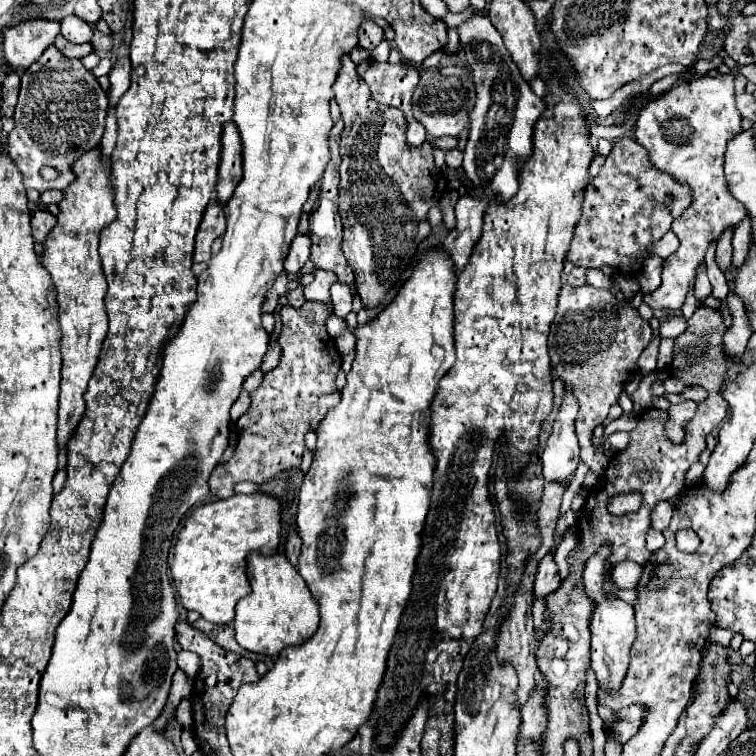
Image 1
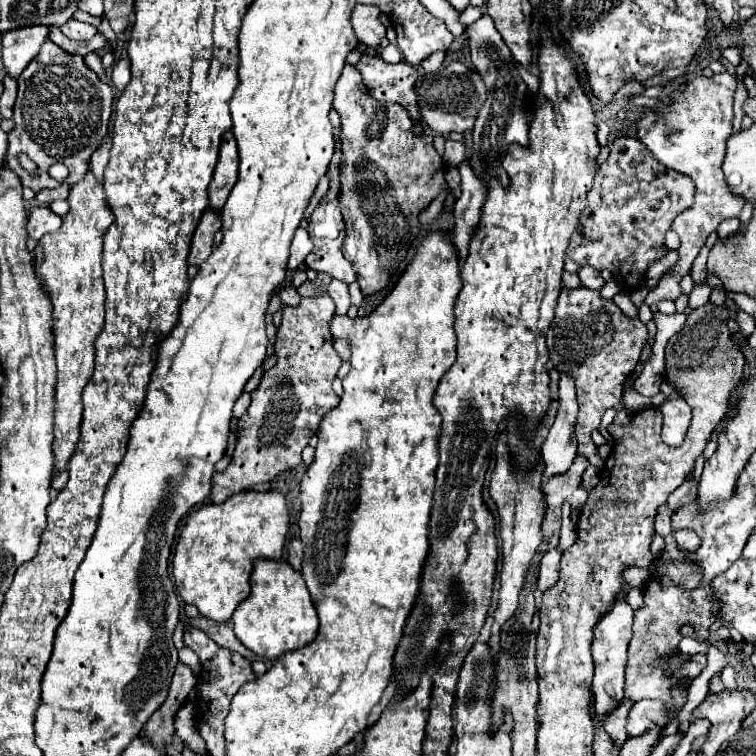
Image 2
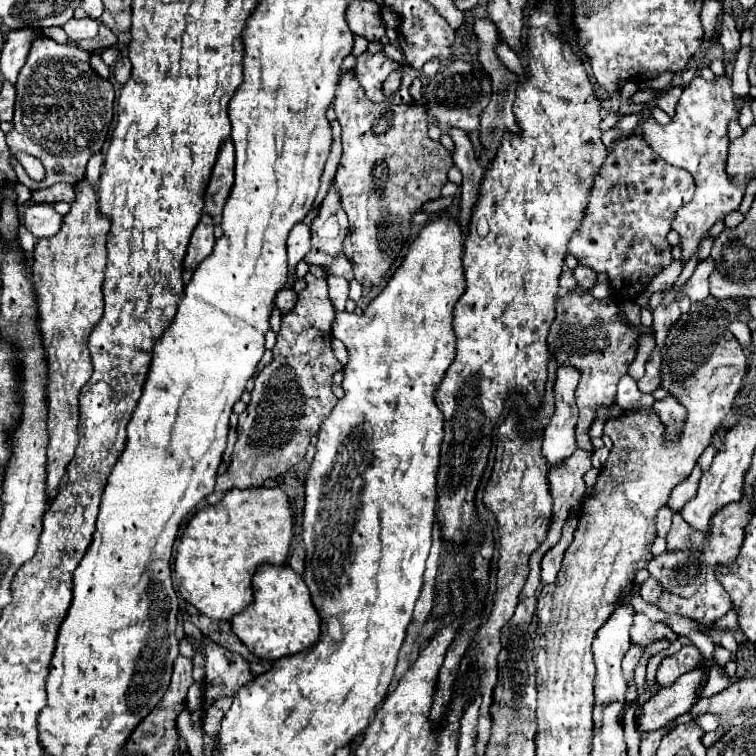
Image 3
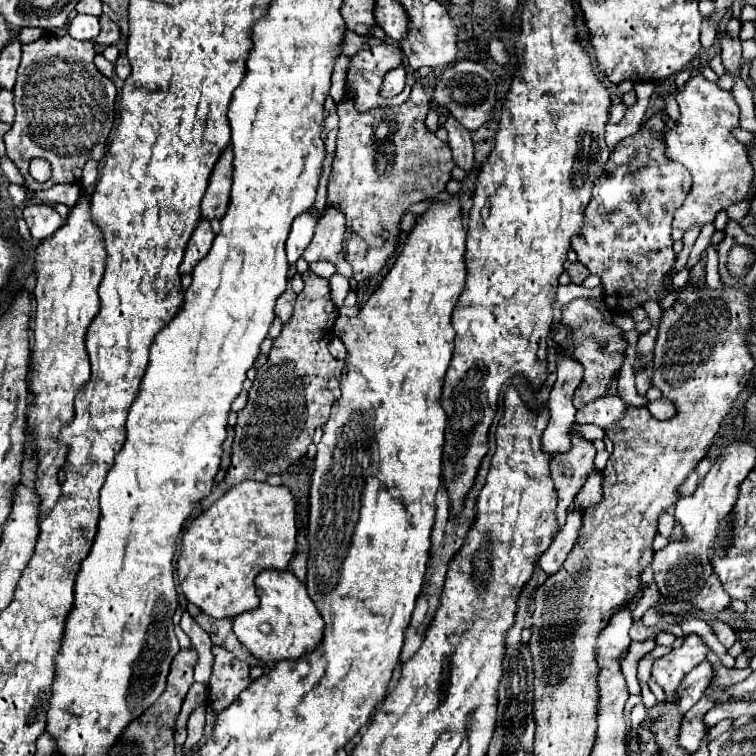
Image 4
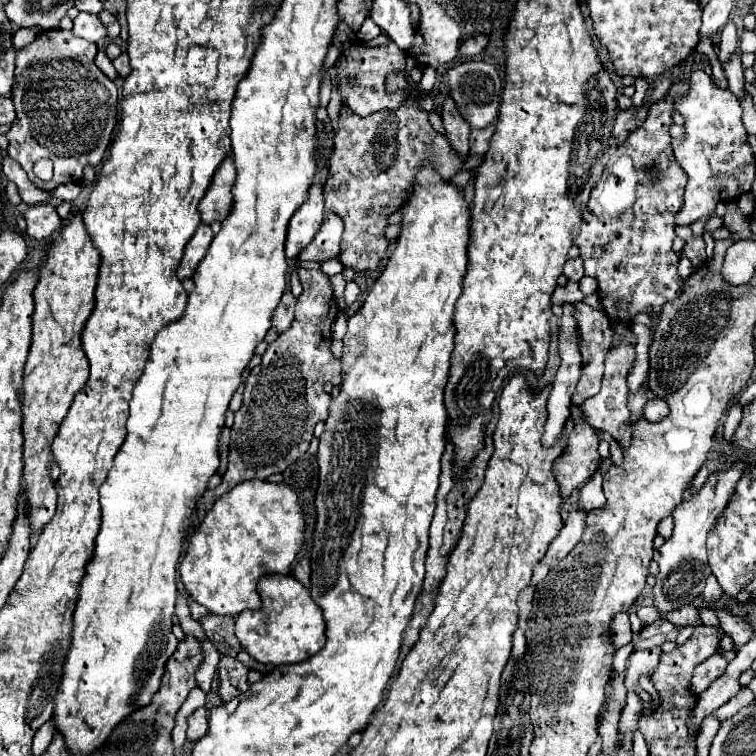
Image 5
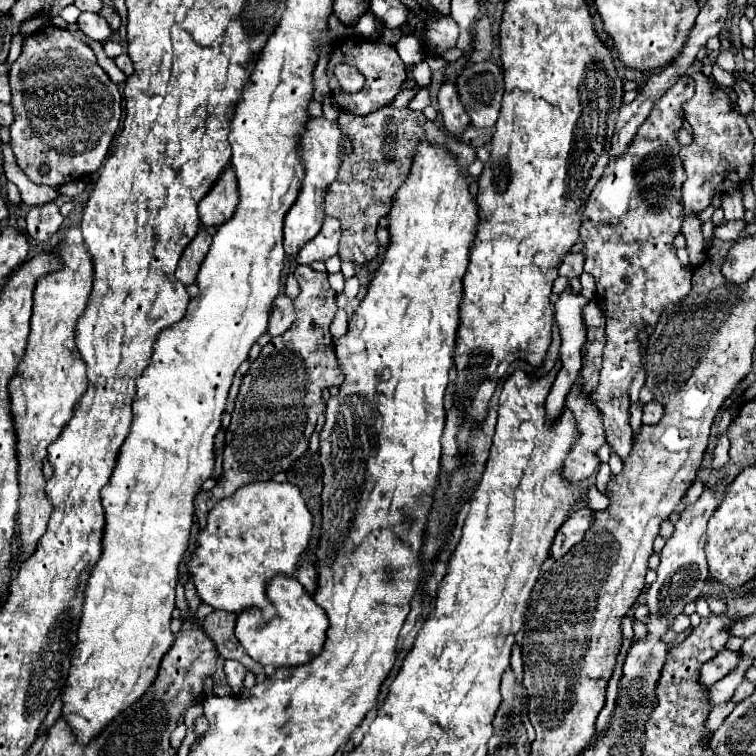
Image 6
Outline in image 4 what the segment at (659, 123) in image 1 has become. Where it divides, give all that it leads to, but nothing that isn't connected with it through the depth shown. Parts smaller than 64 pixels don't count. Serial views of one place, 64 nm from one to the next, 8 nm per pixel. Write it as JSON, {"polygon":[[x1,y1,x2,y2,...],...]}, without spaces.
{"polygon":[[696,74,678,92,676,102,680,106,680,118,674,128,662,132,662,140,666,144,666,156,686,166,694,180,688,200,674,216,674,228,686,232,694,224,704,226,714,222,718,212,738,204,748,194,754,168,748,160,746,148,730,132,738,126,740,114,730,90,722,90,716,82,708,82,702,74]]}

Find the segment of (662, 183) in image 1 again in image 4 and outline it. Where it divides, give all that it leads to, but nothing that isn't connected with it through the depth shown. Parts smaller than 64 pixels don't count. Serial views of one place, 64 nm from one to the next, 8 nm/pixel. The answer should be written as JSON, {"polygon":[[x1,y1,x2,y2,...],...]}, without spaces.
{"polygon":[[664,112,652,116,648,124,634,136,628,136,616,144,602,176,592,188,592,200,586,206,582,232,576,234,570,242,570,248,576,252,578,262,584,264,590,274,598,274,602,278,604,302,608,304,608,308,612,308,612,312,630,312,644,300,656,300,658,292,666,288,662,280,672,270,676,260,670,240,672,216,684,204,692,188,692,176,688,176,688,170,682,164,676,164,664,156,664,142,660,140,664,118]]}

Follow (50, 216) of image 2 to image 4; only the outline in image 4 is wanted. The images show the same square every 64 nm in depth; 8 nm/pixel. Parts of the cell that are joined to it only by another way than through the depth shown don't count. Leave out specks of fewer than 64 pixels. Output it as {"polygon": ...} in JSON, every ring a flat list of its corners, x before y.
{"polygon":[[30,204,24,208,24,220,28,224,28,230,34,240,44,240,50,238,60,226,62,218,54,210,52,204]]}

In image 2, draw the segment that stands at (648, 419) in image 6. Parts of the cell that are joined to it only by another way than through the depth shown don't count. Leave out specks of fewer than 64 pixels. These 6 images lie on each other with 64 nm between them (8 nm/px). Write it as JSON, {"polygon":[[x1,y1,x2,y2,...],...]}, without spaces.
{"polygon":[[684,398,668,400,660,406,660,410,664,416,662,440,668,442,670,446,680,446,686,436,686,430,690,426,690,418,692,418,690,404]]}

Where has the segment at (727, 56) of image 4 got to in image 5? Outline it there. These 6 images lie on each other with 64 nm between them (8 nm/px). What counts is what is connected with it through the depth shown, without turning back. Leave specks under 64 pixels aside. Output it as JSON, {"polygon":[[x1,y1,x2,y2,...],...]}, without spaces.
{"polygon":[[734,52,730,56,730,60,726,64,722,64,724,68,724,74,728,78,728,84,730,84,730,90,740,98,744,96,744,70,742,70,742,62,740,62,740,52]]}

